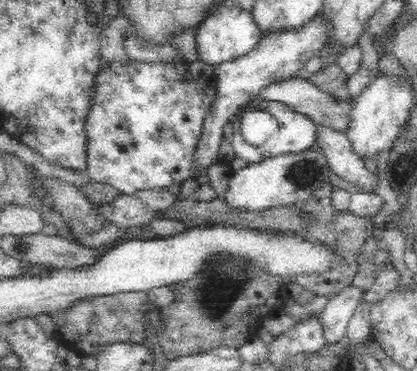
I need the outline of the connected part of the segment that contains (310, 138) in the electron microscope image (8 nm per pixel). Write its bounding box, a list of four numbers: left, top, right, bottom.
[228,100,316,164]

